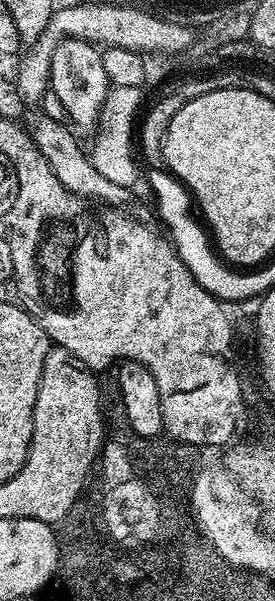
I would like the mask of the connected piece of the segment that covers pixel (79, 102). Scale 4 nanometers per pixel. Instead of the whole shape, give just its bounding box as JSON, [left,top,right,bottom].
[49,39,109,132]

